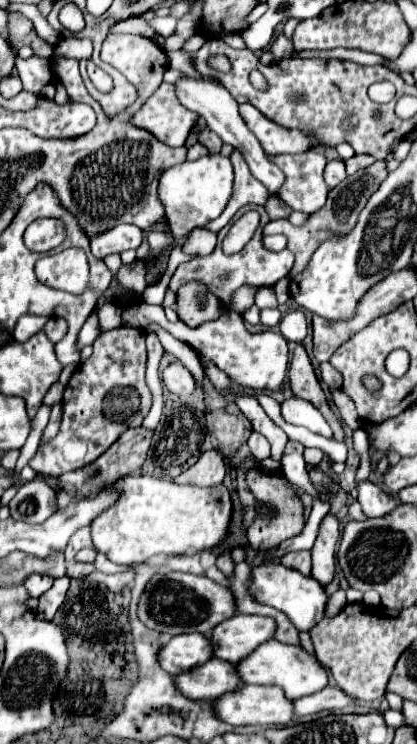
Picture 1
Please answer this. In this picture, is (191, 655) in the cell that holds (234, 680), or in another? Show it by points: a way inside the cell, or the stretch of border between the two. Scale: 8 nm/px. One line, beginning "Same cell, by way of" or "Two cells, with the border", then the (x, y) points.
Two cells, with the border (176, 677), (179, 674), (183, 674), (183, 672), (187, 672), (187, 670), (202, 666), (214, 657)

